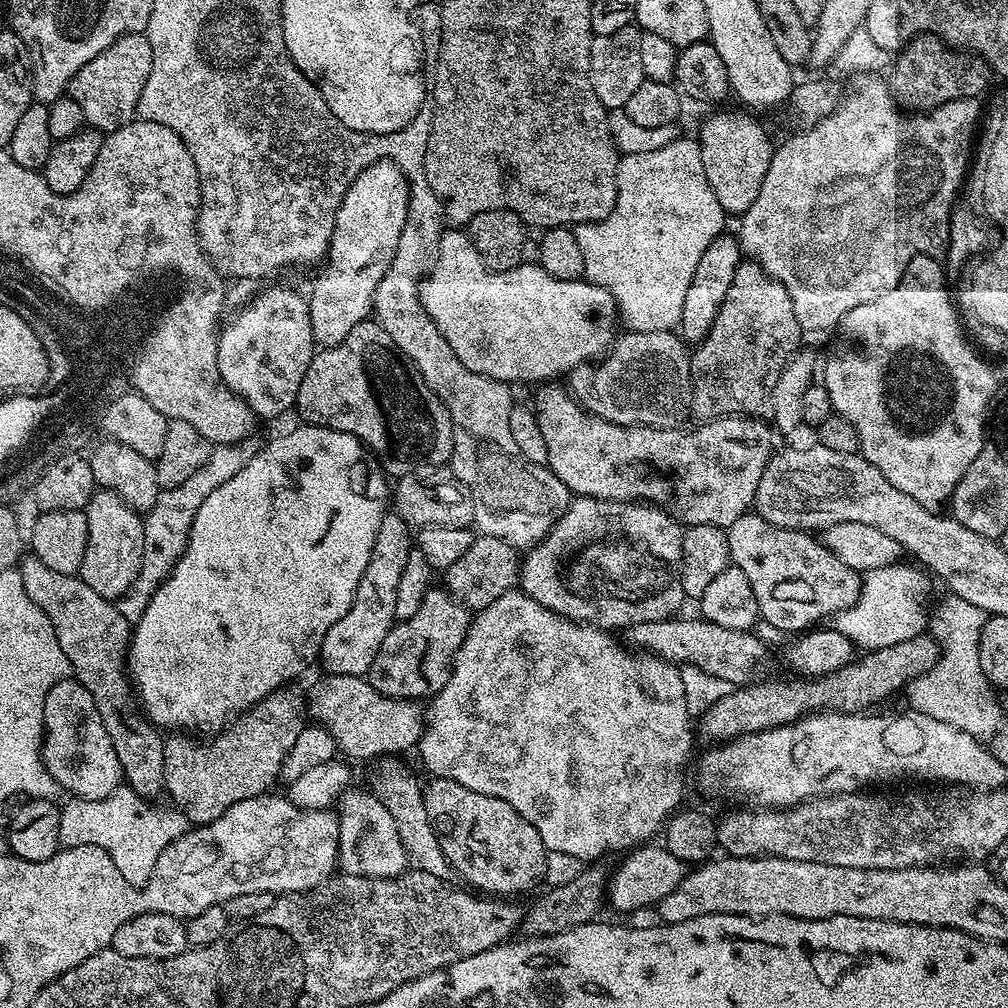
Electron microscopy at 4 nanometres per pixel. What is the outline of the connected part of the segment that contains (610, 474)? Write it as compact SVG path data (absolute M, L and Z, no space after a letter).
M544 382L535 389L536 404L534 411L538 422L542 426L542 435L546 437L546 454L548 455L547 467L552 469L560 481L562 481L569 490L569 493L576 496L589 496L599 500L613 500L614 502L643 502L658 508L663 508L670 516L677 517L679 523L684 526L714 526L727 530L738 518L749 515L750 509L756 502L756 491L758 482L766 470L768 461L774 455L772 448L772 436L774 432L771 427L768 428L763 419L753 418L751 416L721 416L719 420L710 420L697 423L697 428L688 428L689 426L677 426L675 428L645 428L638 424L618 424L615 420L609 420L603 416L593 416L591 411L583 403L580 404L563 388L560 382Z

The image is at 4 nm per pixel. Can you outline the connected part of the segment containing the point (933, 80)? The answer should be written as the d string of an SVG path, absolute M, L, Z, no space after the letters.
M921 34L900 49L890 74L890 92L901 109L927 110L946 102L979 97L988 84L990 69L979 56L954 48L939 36Z

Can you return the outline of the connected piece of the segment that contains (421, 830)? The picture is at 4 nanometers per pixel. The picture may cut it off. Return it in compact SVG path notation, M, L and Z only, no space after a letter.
M384 758L375 765L377 768L372 776L371 791L382 802L382 806L390 810L390 818L394 818L394 826L398 826L398 838L406 850L411 867L426 874L434 874L434 878L439 880L451 881L454 869L446 854L442 854L436 832L426 814L424 788L412 777L411 770L400 760L403 759Z

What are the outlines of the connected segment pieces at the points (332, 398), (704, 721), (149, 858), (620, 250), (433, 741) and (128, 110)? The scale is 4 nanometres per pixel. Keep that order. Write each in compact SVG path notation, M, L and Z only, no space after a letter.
M366 319L358 326L354 326L354 330L350 330L350 334L346 334L346 338L342 338L342 342L338 342L338 346L325 348L313 355L310 366L306 370L306 378L302 378L302 386L298 386L298 398L294 412L295 415L301 416L299 419L305 424L317 424L319 428L354 434L354 438L363 442L364 447L372 453L380 467L392 478L399 478L406 475L407 472L419 472L444 466L452 459L452 419L446 406L432 393L430 386L426 386L426 382L422 382L420 372L412 365L412 361L403 356L398 350L398 346L394 346L394 342L390 342L390 334L386 334L386 330L382 330L382 326L371 319Z
M931 635L916 636L913 640L898 642L898 646L886 646L877 652L865 651L861 658L853 659L852 663L845 668L839 668L825 676L809 679L807 682L796 682L800 684L763 684L757 682L747 686L728 690L719 698L712 701L710 707L704 711L698 720L698 732L705 736L708 742L727 742L737 740L740 736L749 736L755 732L769 732L772 728L781 728L787 724L793 724L804 716L811 716L813 712L847 712L849 714L860 714L871 704L880 704L888 700L896 691L907 689L908 684L914 678L926 674L940 657L940 646L932 639Z
M127 786L115 788L106 798L90 800L86 804L87 843L102 846L102 850L110 854L114 866L118 866L118 874L122 874L122 878L126 878L126 882L135 888L142 888L150 878L158 862L158 854L162 854L162 850L170 846L170 842L186 835L190 827L188 819L181 812L171 807L155 808L156 806Z
M677 138L658 150L646 150L646 154L621 155L620 165L616 171L614 210L604 220L593 224L578 224L574 228L578 238L578 247L582 249L583 279L587 280L589 284L602 286L611 294L616 303L619 319L625 329L633 332L671 332L679 325L682 318L682 305L686 302L686 290L690 290L694 269L702 259L702 254L706 254L706 246L710 246L714 242L714 238L718 238L725 231L724 220L726 221L726 214L722 210L722 206L718 206L718 198L714 198L714 190L710 190L710 182L706 182L706 170L702 166L702 150L699 139Z
M522 590L502 594L498 602L490 602L490 606L479 609L471 617L466 638L456 652L446 686L442 686L442 690L431 697L429 704L432 705L427 705L426 727L418 745L421 762L432 771L433 777L453 780L466 786L466 790L510 802L510 806L514 806L514 810L518 810L518 814L522 814L522 818L526 818L526 822L530 822L530 826L542 834L542 842L549 852L574 854L574 858L579 860L596 862L604 858L600 856L607 852L623 853L641 842L651 841L648 839L655 832L657 835L668 823L668 817L681 807L684 763L692 752L694 724L688 721L690 713L680 677L681 669L669 660L661 660L659 656L629 650L612 636L615 635L611 631L593 628L591 624L577 624L575 620L567 620L565 616L546 610L546 606L534 602L534 598Z
M127 32L119 36L113 44L106 46L102 54L94 54L78 74L68 83L67 95L82 106L84 123L89 128L105 134L129 124L136 116L138 98L146 87L146 78L150 78L152 51L147 35L139 32Z

